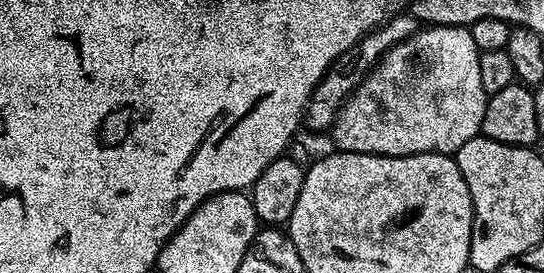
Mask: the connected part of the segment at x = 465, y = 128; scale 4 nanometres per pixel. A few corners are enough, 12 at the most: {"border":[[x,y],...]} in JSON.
{"border":[[464,26],[415,30],[332,127],[361,154],[453,155],[488,95]]}

